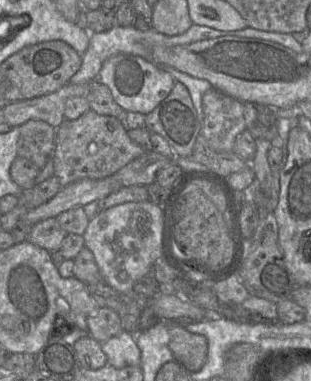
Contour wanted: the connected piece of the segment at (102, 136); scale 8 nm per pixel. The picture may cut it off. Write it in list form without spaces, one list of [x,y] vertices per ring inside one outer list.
[[[89,110],[86,113],[84,113],[82,116],[75,120],[67,120],[65,119],[63,123],[56,129],[56,142],[55,142],[55,148],[53,151],[53,166],[54,166],[54,176],[56,176],[61,184],[61,187],[66,187],[73,182],[76,182],[80,179],[104,179],[109,176],[112,176],[116,172],[118,172],[120,169],[122,169],[124,166],[132,162],[133,160],[139,158],[142,156],[146,150],[144,150],[140,145],[136,144],[131,140],[131,138],[128,136],[127,133],[128,129],[126,125],[123,123],[123,121],[120,118],[116,118],[114,116],[106,116],[106,115],[100,115],[96,112]]]

